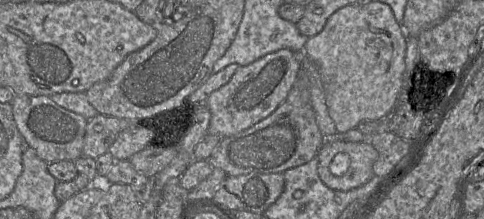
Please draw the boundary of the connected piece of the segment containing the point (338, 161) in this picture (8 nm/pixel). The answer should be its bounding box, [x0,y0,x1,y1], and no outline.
[317,139,378,191]

